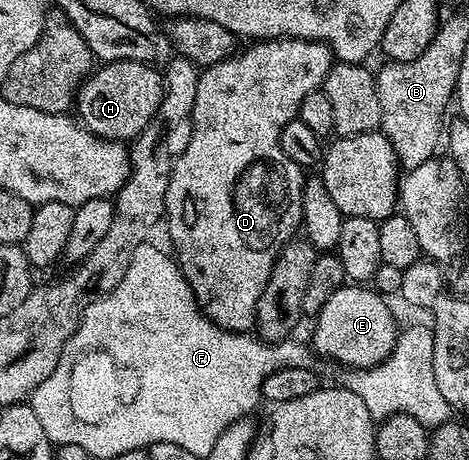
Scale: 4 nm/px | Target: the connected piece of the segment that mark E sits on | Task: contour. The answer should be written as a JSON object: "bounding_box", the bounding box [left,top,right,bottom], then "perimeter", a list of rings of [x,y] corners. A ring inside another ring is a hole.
{"bounding_box":[313,282,400,370],"perimeter":[[[358,282],[347,283],[340,290],[336,290],[336,294],[332,294],[332,298],[328,298],[328,302],[324,302],[324,306],[313,317],[313,351],[321,359],[323,356],[326,360],[335,360],[336,363],[343,364],[341,367],[346,370],[371,368],[380,362],[384,362],[384,358],[388,358],[393,352],[394,343],[398,341],[400,331],[400,324],[394,321],[394,316],[390,313],[390,308],[385,303],[389,304],[382,293],[374,291],[373,287],[363,286]]]}

